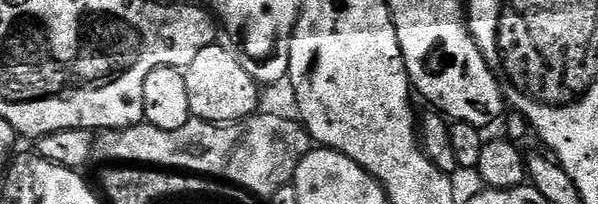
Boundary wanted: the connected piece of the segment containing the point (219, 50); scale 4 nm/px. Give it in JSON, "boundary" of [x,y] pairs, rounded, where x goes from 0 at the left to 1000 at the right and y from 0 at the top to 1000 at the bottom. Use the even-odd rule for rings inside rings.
{"boundary":[[[356,216],[338,235],[338,255],[331,255],[331,275],[324,275],[324,294],[318,294],[318,314],[308,343],[311,456],[318,471],[318,549],[323,583],[338,598],[405,598],[436,534],[438,441],[418,373],[418,353],[411,353],[406,299],[380,221],[368,221]]]}

